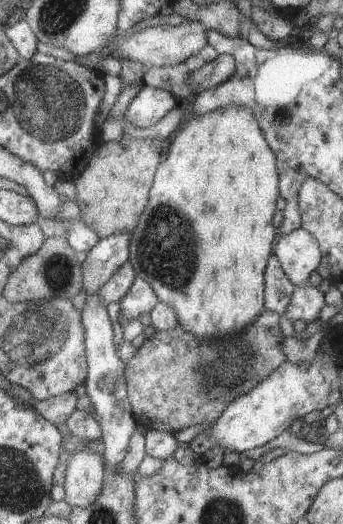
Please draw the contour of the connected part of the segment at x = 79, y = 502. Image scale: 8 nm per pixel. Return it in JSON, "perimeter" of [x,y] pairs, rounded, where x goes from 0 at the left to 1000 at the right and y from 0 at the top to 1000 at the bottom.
{"perimeter":[[[254,853],[219,857],[187,887],[187,956],[207,969],[262,964],[297,937],[297,870]]]}

